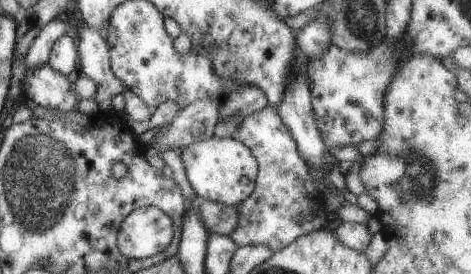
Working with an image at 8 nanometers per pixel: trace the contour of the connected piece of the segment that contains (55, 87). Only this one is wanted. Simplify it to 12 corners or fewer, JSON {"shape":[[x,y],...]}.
{"shape":[[49,62],[26,70],[22,91],[37,105],[78,111],[68,76]]}

